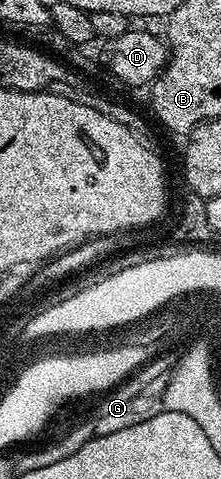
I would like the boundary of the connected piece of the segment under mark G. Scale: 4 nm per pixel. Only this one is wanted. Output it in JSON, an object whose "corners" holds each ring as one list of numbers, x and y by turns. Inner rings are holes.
{"corners":[[169,352,165,356,153,354,153,358,143,358,134,363,130,371,124,374,124,380,120,380,113,388,94,388,83,392,83,396,68,396,66,401,62,401,61,406,55,406,53,412,43,422,43,427,35,434,26,436,23,444,29,448,57,448,61,444,61,456,73,458,77,451,86,448,94,442,105,439,105,436,116,435,116,432,127,432,129,429,139,429,140,426,148,424,156,415,166,414,169,408,166,407,166,392,169,392,170,384,173,384,176,375,177,360,174,353]]}

